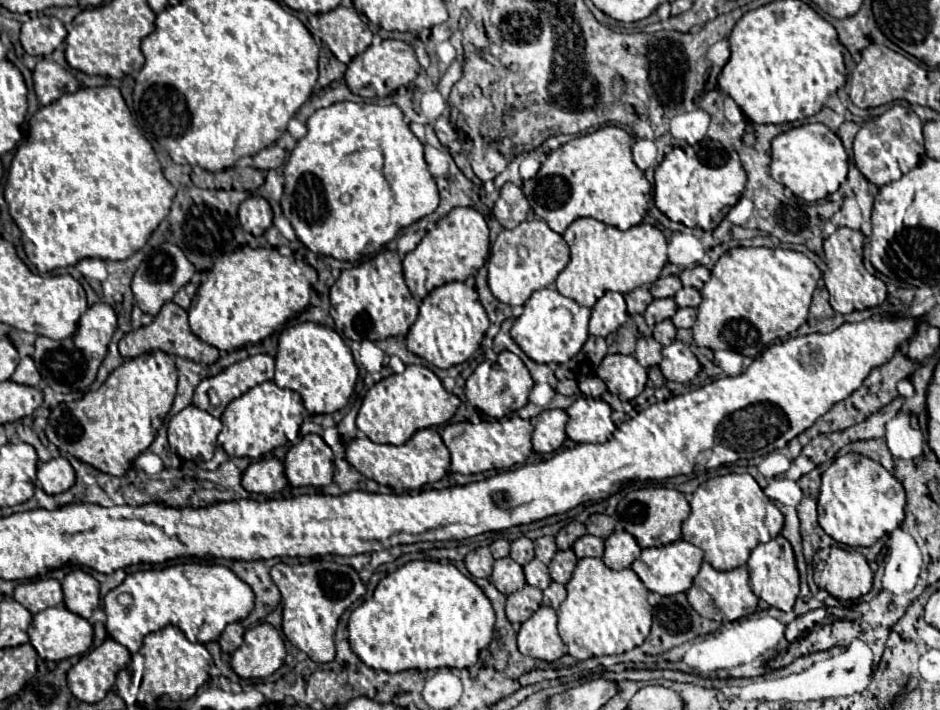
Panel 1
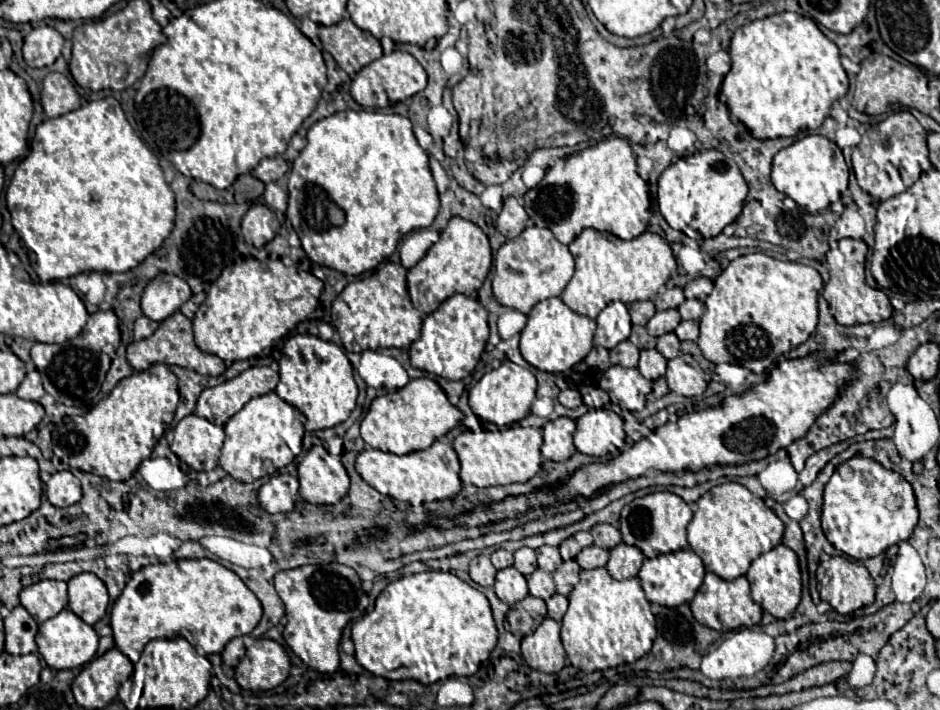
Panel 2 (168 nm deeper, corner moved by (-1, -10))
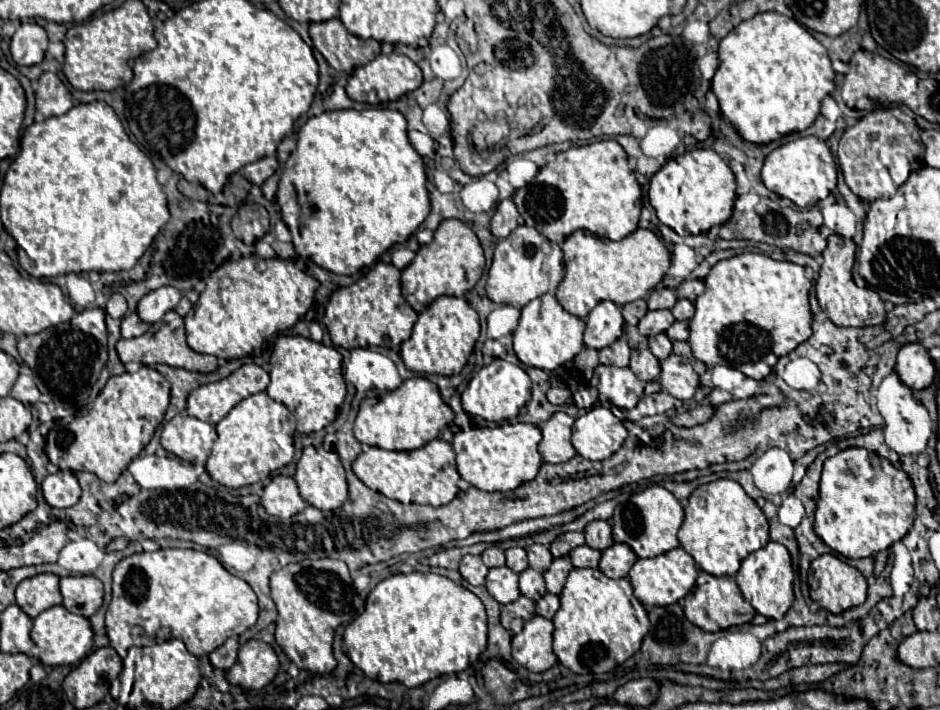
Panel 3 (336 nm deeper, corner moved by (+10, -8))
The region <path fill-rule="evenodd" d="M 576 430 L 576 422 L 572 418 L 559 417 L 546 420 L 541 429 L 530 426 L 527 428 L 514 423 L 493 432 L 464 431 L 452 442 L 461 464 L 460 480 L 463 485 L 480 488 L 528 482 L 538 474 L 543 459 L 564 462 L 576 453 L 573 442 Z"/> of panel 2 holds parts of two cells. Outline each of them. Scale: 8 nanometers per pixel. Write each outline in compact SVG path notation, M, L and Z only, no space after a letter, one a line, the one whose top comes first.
M559 417L546 420L541 428L544 439L541 446L543 459L564 462L571 458L577 451L573 442L576 430L576 422L572 418Z
M518 423L501 427L493 432L462 432L454 438L452 445L460 460L460 480L463 485L480 488L504 486L512 483L524 483L538 474L543 462L541 446L543 446L541 429L520 426Z

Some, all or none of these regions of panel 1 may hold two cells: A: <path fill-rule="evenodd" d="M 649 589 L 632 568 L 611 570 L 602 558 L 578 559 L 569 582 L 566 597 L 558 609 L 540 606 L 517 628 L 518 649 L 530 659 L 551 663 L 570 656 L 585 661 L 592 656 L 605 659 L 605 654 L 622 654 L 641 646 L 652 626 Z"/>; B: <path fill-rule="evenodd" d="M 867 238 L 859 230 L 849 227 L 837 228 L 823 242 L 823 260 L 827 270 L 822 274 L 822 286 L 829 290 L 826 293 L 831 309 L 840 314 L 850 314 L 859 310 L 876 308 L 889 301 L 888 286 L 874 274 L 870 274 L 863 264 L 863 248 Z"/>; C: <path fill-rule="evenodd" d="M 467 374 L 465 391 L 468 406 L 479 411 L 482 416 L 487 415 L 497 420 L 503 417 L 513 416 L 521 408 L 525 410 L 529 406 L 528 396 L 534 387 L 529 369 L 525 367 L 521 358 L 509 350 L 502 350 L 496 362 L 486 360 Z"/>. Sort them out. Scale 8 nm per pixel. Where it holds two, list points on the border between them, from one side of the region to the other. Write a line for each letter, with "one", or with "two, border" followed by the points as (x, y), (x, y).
A: two, border (556, 609), (557, 633), (566, 648), (567, 655)
B: one
C: one

